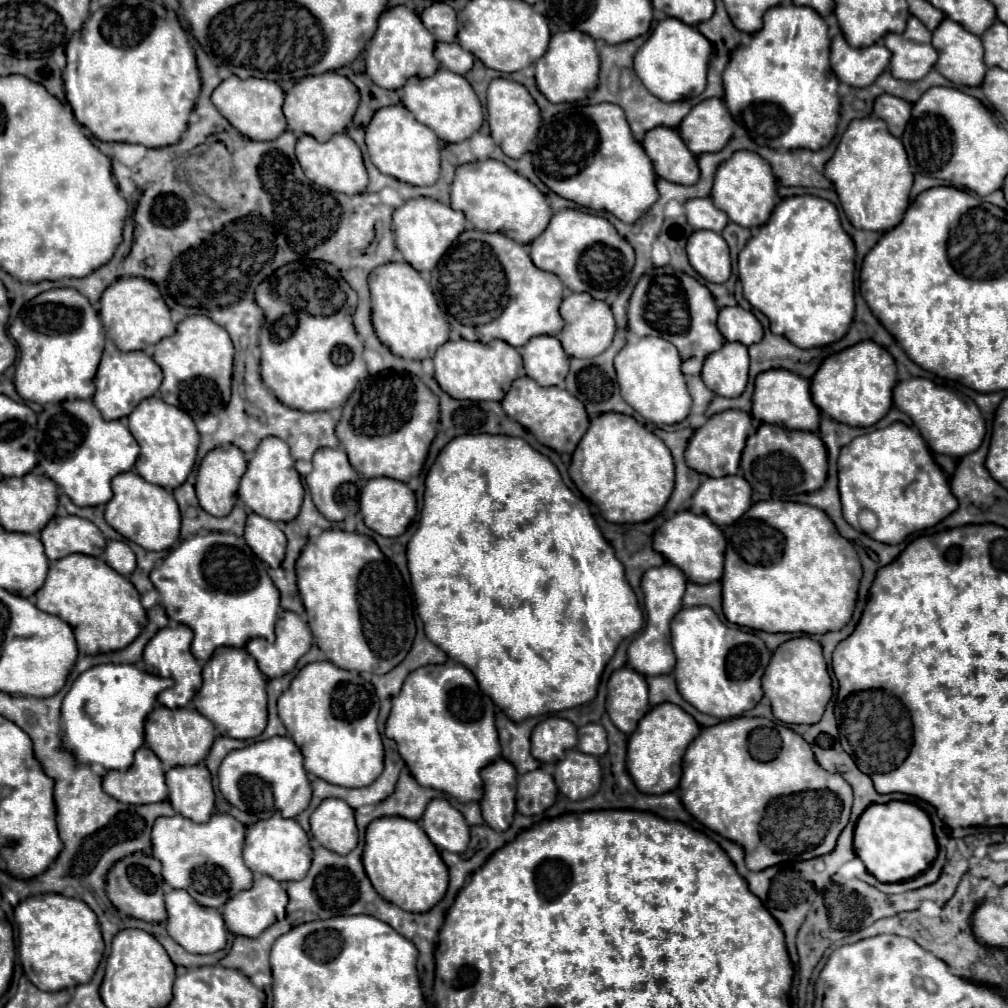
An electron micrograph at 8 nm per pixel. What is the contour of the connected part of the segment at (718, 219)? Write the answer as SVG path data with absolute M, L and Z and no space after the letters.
M700 198L700 200L688 200L684 204L688 224L694 230L712 230L712 232L722 232L722 228L728 224L728 216L718 210L710 198Z

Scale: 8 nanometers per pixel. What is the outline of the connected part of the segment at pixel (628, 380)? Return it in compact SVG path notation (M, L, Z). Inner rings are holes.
M644 336L628 342L615 357L616 386L620 396L646 420L654 424L678 424L690 412L690 394L684 374L680 372L680 356L674 344L658 336Z

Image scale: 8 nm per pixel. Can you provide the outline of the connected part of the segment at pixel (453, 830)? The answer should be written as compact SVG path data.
M434 798L424 810L422 828L440 850L464 852L470 840L470 826L448 800Z

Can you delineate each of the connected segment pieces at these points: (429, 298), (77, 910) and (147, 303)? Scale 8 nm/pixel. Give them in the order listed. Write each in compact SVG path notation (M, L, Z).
M390 262L372 270L370 274L372 292L372 324L376 336L396 356L406 360L432 358L436 348L448 340L448 320L440 312L430 284L414 270L408 262Z
M38 894L22 900L14 908L18 924L18 954L26 978L40 990L56 992L84 984L94 976L104 942L96 914L86 902L62 894Z
M118 278L104 290L100 304L100 318L106 328L106 336L124 352L144 350L146 346L152 346L162 338L172 336L172 332L176 332L176 324L170 318L170 310L164 298L160 296L156 284L150 280Z

